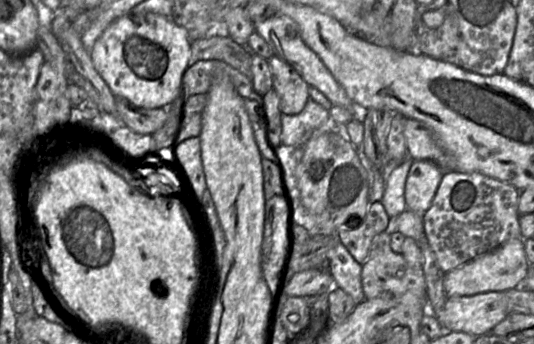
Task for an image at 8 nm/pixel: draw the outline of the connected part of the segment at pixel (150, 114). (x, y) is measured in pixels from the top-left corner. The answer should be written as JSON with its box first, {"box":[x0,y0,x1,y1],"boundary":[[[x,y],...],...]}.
{"box":[115,96,167,135],"boundary":[[[115,96],[116,114],[124,125],[139,134],[153,135],[167,119],[165,108],[146,109],[136,107],[127,99]]]}

